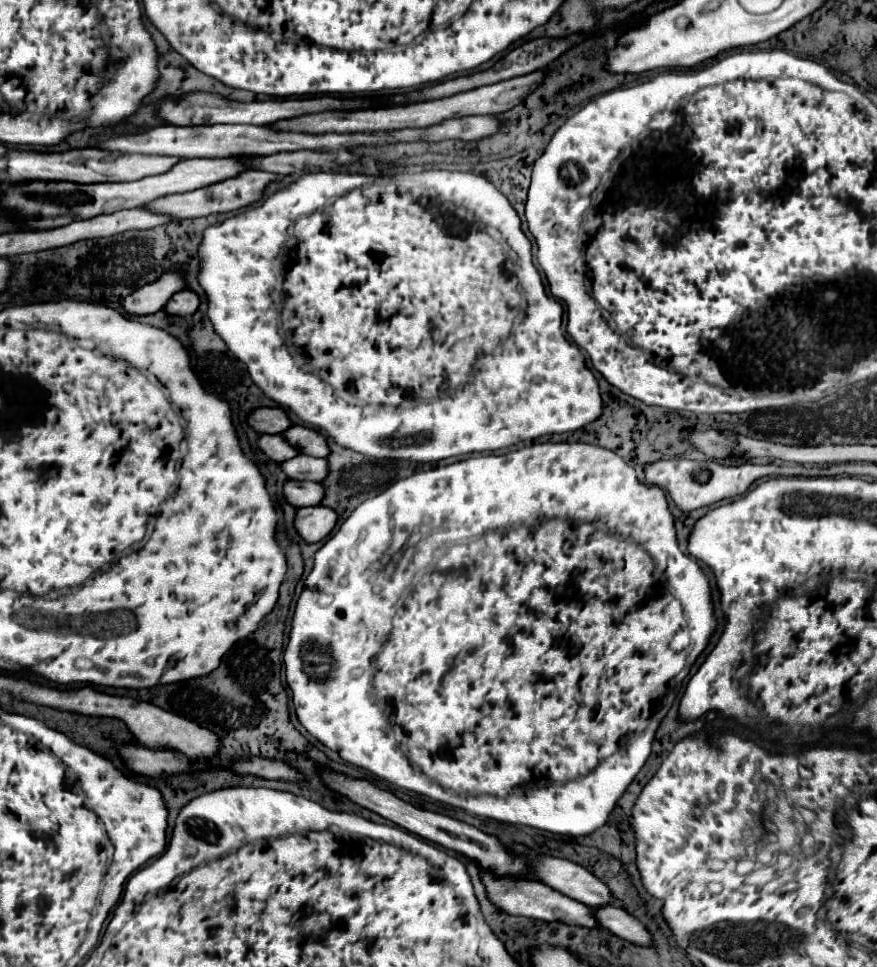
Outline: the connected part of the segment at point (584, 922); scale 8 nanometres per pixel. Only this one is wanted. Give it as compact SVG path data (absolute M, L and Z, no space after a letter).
M481 870L481 878L483 884L489 892L489 898L493 904L497 904L503 912L513 914L513 916L527 916L527 918L539 918L539 920L559 920L565 924L575 924L575 926L583 926L583 928L601 928L601 924L597 922L595 910L553 890L551 886L539 882L539 880L505 880L505 878L495 878L491 872Z

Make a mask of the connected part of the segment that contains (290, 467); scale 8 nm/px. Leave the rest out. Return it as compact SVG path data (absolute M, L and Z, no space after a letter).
M299 454L299 456L283 462L281 468L293 480L321 482L323 476L327 476L327 460L325 458L305 456L305 454Z

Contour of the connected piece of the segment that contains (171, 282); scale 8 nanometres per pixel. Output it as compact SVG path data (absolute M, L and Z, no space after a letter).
M171 268L171 272L165 272L163 276L159 276L159 280L133 290L123 300L123 308L129 314L147 316L147 314L161 310L167 304L167 300L171 300L171 296L175 292L181 292L183 288L185 288L183 276L179 276L179 272L175 272L175 268Z

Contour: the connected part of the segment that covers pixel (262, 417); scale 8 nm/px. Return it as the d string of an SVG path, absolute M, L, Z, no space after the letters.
M259 408L249 416L249 424L261 434L283 434L291 420L283 408Z

